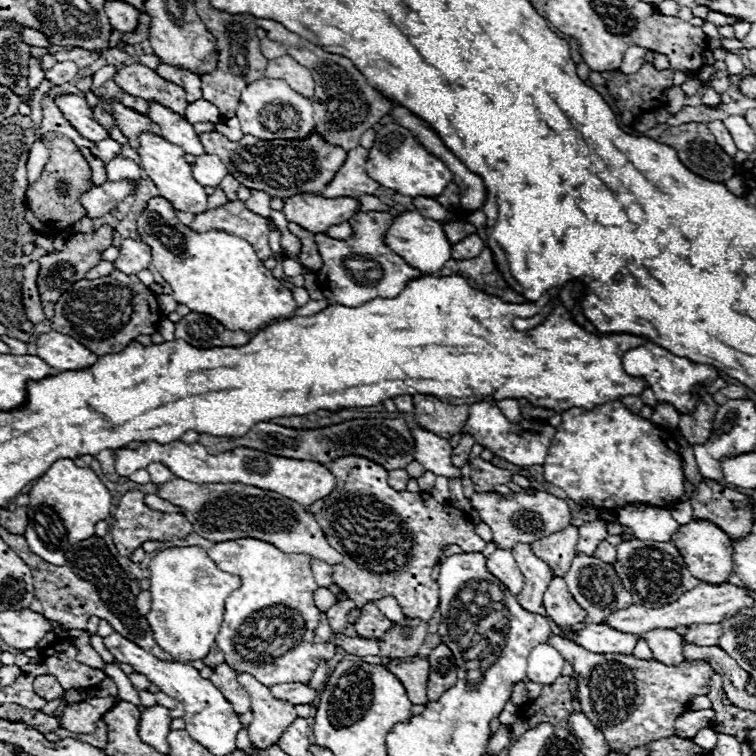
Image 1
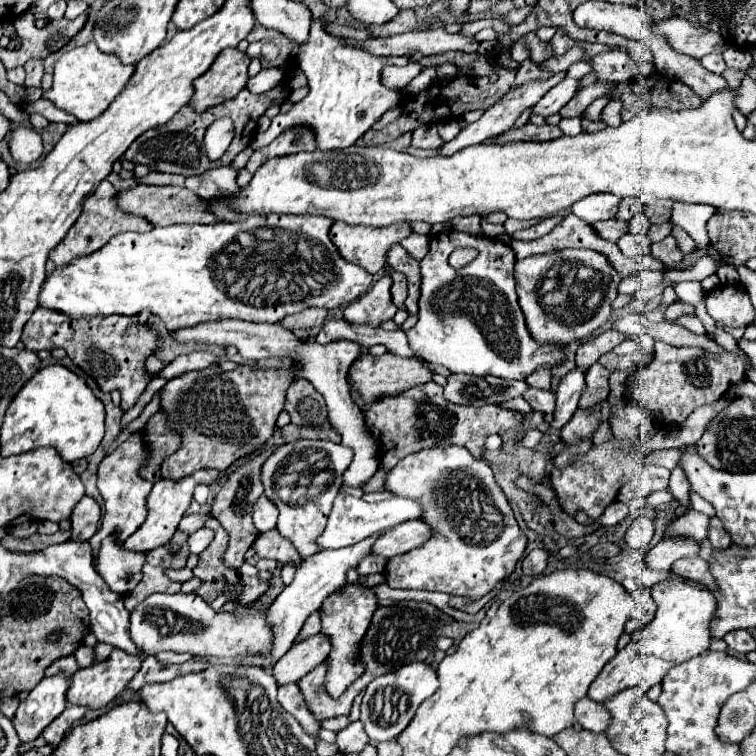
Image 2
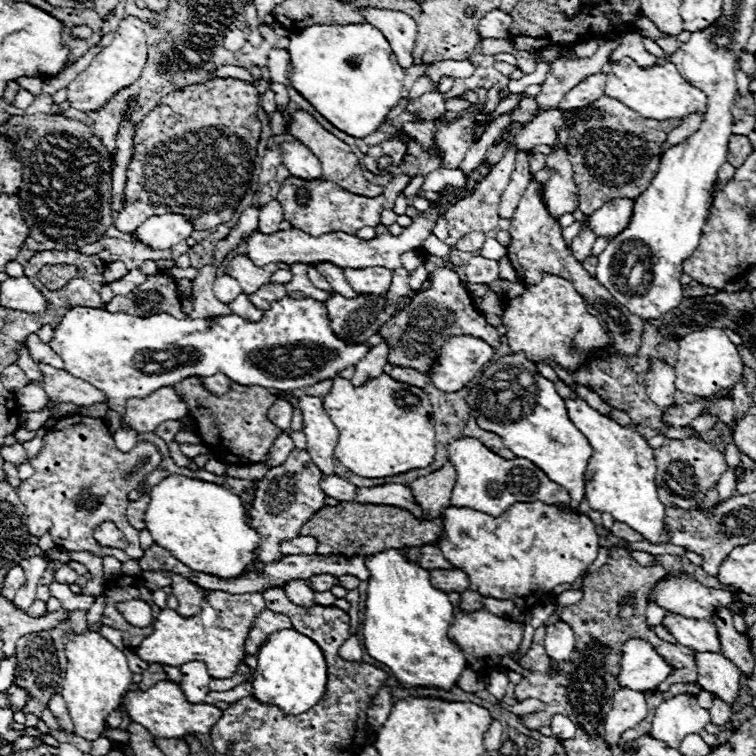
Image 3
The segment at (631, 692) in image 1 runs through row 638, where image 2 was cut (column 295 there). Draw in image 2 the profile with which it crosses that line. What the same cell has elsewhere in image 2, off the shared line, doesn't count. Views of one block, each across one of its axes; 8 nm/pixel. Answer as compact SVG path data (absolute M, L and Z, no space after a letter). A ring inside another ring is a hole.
M268 530L268 532L260 534L256 538L256 542L254 542L254 550L258 552L258 556L272 558L272 560L276 560L280 564L300 566L300 562L302 562L300 554L292 546L292 542L282 538L282 534L278 530Z

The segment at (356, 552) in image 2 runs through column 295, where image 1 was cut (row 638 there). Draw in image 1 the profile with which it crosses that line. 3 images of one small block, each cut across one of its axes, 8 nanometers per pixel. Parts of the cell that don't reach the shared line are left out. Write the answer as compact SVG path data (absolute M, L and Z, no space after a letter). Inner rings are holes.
M586 624L584 630L578 630L578 644L594 654L626 654L634 652L634 646L640 638L614 630L606 624Z

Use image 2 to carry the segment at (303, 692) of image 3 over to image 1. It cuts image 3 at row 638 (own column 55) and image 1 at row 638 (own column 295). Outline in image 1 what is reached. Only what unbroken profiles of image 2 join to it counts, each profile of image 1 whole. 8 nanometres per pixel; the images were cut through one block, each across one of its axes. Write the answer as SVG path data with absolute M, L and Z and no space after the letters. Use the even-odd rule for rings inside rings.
M238 538L228 542L216 542L208 556L222 568L224 572L238 574L242 578L242 586L232 592L226 598L226 610L224 610L224 626L230 628L230 636L222 636L222 632L216 638L218 648L226 656L226 664L234 668L236 672L248 672L264 686L272 684L292 684L302 682L308 684L314 670L318 668L320 660L330 662L336 648L314 644L314 630L320 620L320 610L314 606L312 594L318 588L314 582L314 576L310 572L310 556L306 554L284 554L274 544L256 540L256 538Z

